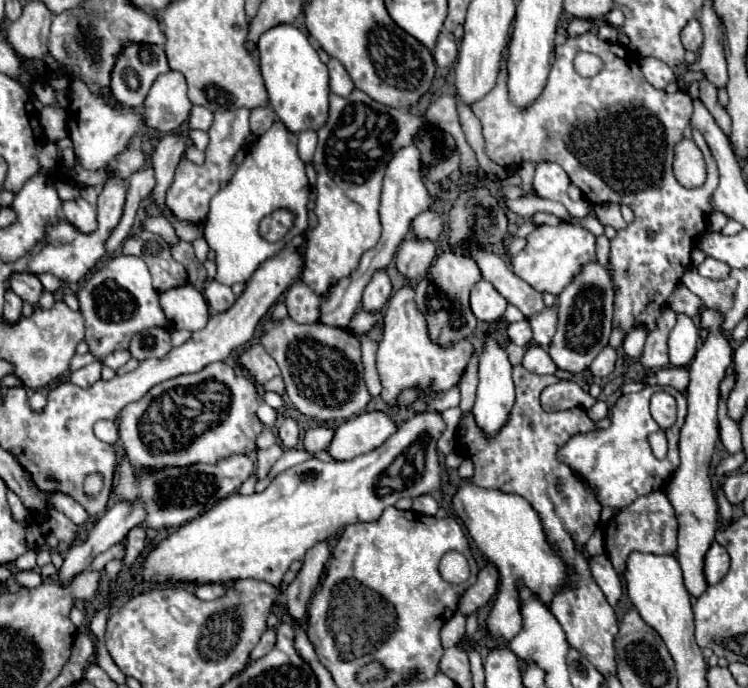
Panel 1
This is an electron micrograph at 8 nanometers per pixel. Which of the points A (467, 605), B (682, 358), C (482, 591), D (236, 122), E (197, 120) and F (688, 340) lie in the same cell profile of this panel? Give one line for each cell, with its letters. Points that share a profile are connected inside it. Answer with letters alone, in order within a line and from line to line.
A C
B F
D
E

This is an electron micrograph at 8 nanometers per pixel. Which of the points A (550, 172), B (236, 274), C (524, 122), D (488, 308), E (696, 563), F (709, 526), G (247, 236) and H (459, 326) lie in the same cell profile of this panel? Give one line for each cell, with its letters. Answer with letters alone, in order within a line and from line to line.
A
B G
C
D
E F
H

